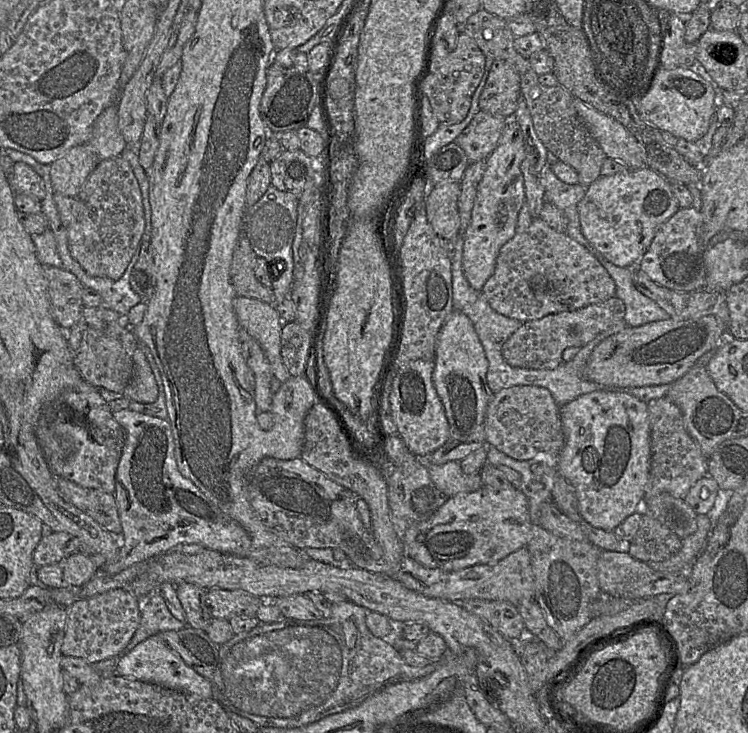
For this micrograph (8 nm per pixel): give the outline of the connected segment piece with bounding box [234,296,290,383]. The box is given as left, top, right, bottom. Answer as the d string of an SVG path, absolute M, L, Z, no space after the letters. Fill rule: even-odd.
M237 296L234 311L240 327L260 344L273 375L281 383L288 380L290 374L281 357L281 331L284 322L277 307L258 299Z

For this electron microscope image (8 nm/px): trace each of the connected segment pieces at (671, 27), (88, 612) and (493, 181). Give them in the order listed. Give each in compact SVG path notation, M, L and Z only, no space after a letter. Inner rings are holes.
M668 12L670 13L670 22L662 37L660 66L664 69L685 67L697 71L697 47L696 43L690 44L685 41L685 20L673 12Z
M113 589L88 598L78 597L68 609L61 653L80 657L90 665L116 657L127 647L139 623L138 599L126 589Z
M507 120L496 148L486 158L486 167L478 184L470 224L464 233L462 269L469 285L481 291L495 270L500 248L516 234L519 211L525 202L524 179L520 169L525 158L519 124Z

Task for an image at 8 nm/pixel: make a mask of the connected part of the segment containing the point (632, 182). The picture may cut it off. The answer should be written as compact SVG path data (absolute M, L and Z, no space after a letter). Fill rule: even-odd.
M647 167L628 169L611 176L600 176L586 187L585 196L577 207L581 231L589 244L607 261L623 268L637 268L657 228L680 209L673 195L670 181Z

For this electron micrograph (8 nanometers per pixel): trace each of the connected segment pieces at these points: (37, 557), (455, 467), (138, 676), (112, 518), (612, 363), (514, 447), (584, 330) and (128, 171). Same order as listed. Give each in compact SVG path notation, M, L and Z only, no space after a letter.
M46 531L33 552L36 567L55 564L80 549L78 538L65 532Z
M450 461L442 465L427 465L431 481L448 497L458 493L473 492L483 487L479 473L465 474L460 462Z
M158 635L148 637L123 655L116 664L115 672L119 676L161 685L193 698L212 698L212 683L190 668Z
M56 478L56 482L60 493L67 501L89 515L107 531L117 535L122 533L114 494L81 487L65 478Z
M713 316L692 320L667 320L626 327L606 338L592 351L584 377L605 387L671 385L698 364L698 359L714 350L728 337L725 327Z
M514 386L495 393L486 409L484 432L486 443L518 461L530 460L539 452L560 453L564 446L560 407L543 387Z
M617 297L591 304L578 310L549 314L539 320L522 323L502 346L504 360L513 367L555 369L562 362L563 352L570 347L582 348L599 333L624 320L625 304Z
M121 156L99 161L74 197L71 220L66 229L70 253L88 275L112 280L118 280L123 275L141 243L145 229L140 186L128 161Z

